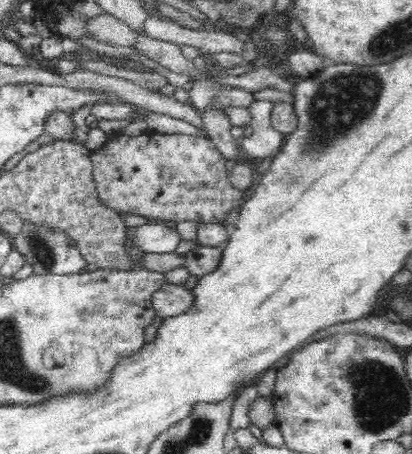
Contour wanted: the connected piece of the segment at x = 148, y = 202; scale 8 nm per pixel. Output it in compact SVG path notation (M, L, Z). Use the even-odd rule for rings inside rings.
M143 132L139 136L112 135L107 143L94 150L92 158L94 191L98 203L113 208L117 214L138 214L152 220L171 222L220 223L237 207L244 191L233 188L226 171L225 158L208 136Z

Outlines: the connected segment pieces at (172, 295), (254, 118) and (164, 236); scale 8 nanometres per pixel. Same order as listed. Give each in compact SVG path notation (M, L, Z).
M166 283L151 296L155 314L161 319L176 316L193 305L193 296L184 285Z
M254 100L247 107L250 111L250 124L248 124L246 135L238 139L238 143L243 155L252 161L274 157L284 144L285 135L272 126L272 108L274 108L274 102L266 100Z
M144 224L127 230L127 238L135 248L146 253L164 254L174 252L181 238L172 226L164 224Z

